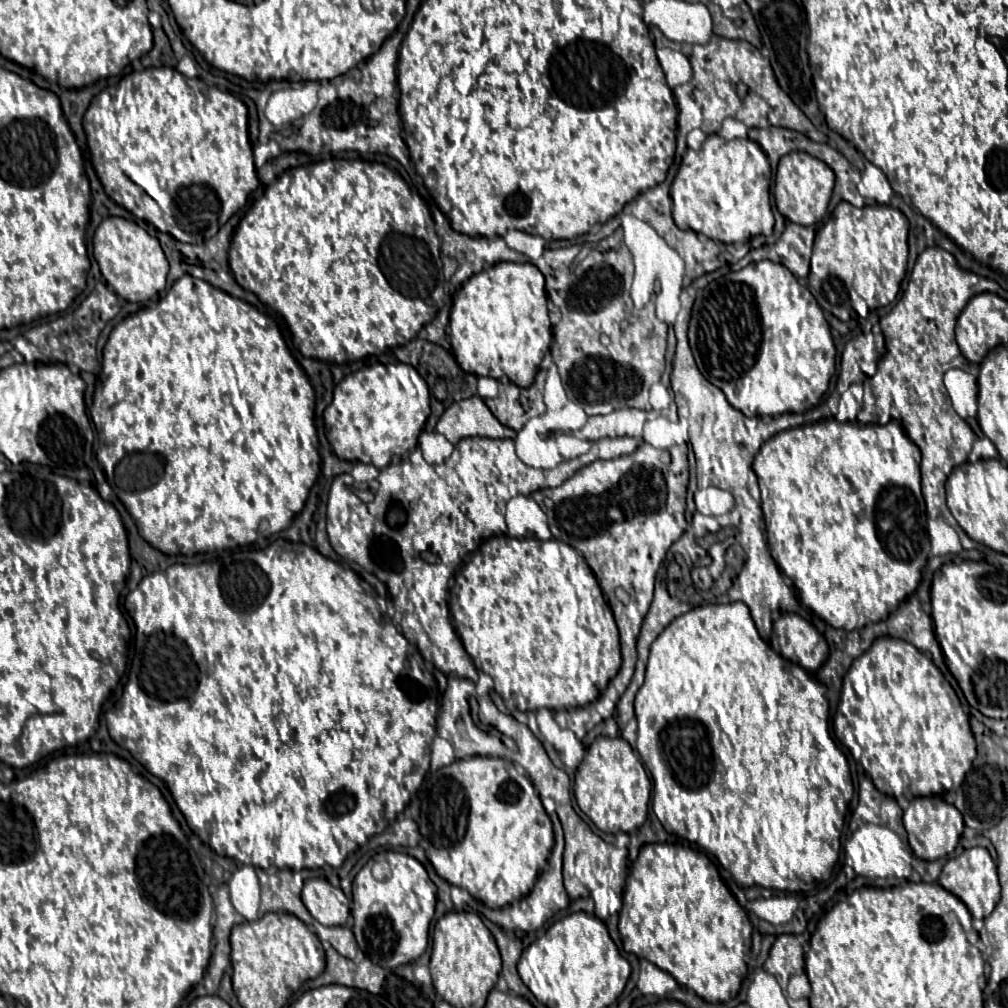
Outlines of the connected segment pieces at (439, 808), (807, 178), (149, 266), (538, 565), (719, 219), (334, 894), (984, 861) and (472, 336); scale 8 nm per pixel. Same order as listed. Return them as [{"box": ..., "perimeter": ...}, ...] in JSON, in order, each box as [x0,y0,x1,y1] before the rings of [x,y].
[{"box":[417,756,553,908],"perimeter":[[[471,756],[427,774],[421,786],[421,816],[417,824],[421,836],[429,842],[427,856],[435,872],[449,884],[467,890],[489,908],[501,908],[523,898],[537,882],[537,876],[547,864],[547,856],[553,848],[553,824],[537,790],[525,774],[503,758]]]},{"box":[773,152,835,226],"perimeter":[[[791,152],[791,154],[783,156],[777,166],[775,192],[773,192],[777,210],[795,224],[813,226],[813,224],[821,222],[821,218],[827,214],[833,184],[835,184],[835,174],[825,162],[813,158],[805,152]]]},{"box":[93,216,169,302],"perimeter":[[[117,216],[105,218],[93,236],[93,256],[107,284],[129,302],[145,302],[165,288],[169,262],[161,250],[161,244],[131,220]]]},{"box":[451,536,621,712],"perimeter":[[[511,536],[483,540],[461,566],[459,574],[455,574],[451,594],[455,630],[467,654],[481,672],[493,678],[495,692],[505,702],[513,702],[517,710],[527,712],[539,708],[561,710],[587,706],[597,700],[621,666],[619,630],[611,608],[605,604],[601,588],[583,556],[559,540],[543,542]]]},{"box":[671,134,773,244],"perimeter":[[[717,134],[707,136],[703,146],[695,150],[687,150],[679,172],[671,186],[671,200],[673,200],[673,220],[681,230],[693,230],[705,234],[711,240],[719,240],[723,244],[733,242],[747,242],[753,236],[773,232],[773,212],[769,202],[769,186],[771,186],[771,166],[767,162],[765,152],[753,140],[725,140]]]},{"box":[301,878,349,926],"perimeter":[[[325,878],[305,880],[301,900],[311,916],[323,926],[341,926],[349,918],[349,898]]]},{"box":[939,848,1001,920],"perimeter":[[[969,848],[969,850],[963,850],[959,856],[951,858],[945,866],[943,866],[943,872],[939,876],[939,884],[953,892],[959,900],[965,902],[965,906],[969,908],[969,912],[973,914],[973,918],[977,920],[983,920],[985,916],[989,916],[993,912],[993,908],[997,906],[999,902],[999,894],[1001,894],[1001,888],[999,888],[999,880],[997,880],[997,868],[995,868],[995,862],[993,858],[989,856],[987,848]]]},{"box":[449,262,553,388],"perimeter":[[[499,262],[489,270],[473,274],[455,294],[453,310],[449,316],[449,338],[453,354],[465,372],[475,376],[491,376],[497,380],[501,380],[505,374],[517,386],[527,388],[533,382],[543,356],[549,352],[553,338],[543,274],[529,262]]]}]

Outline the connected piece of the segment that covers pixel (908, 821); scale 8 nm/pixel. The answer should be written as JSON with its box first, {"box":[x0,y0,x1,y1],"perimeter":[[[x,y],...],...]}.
{"box":[903,796,965,860],"perimeter":[[[919,796],[913,798],[909,808],[903,812],[903,824],[907,828],[909,846],[913,854],[921,860],[937,860],[941,856],[947,856],[955,850],[965,823],[961,812],[947,804],[941,796]]]}

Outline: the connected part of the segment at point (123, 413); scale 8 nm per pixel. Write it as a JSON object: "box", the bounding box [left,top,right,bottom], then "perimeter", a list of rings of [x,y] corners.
{"box":[89,274,319,556],"perimeter":[[[185,274],[181,276],[163,300],[149,301],[141,310],[127,316],[121,324],[113,328],[105,348],[103,348],[103,362],[101,362],[101,380],[93,394],[93,404],[89,408],[91,420],[97,430],[99,438],[99,452],[97,460],[105,470],[107,482],[119,500],[125,504],[127,512],[133,516],[139,534],[159,552],[167,556],[177,554],[197,554],[197,552],[211,552],[211,550],[225,550],[235,546],[253,544],[259,536],[269,536],[285,530],[293,516],[299,514],[304,507],[309,488],[313,486],[319,470],[319,440],[315,424],[313,424],[313,408],[315,408],[315,392],[309,384],[303,368],[291,356],[285,340],[277,324],[261,314],[251,304],[233,298],[231,294],[207,284],[206,281]]]}

